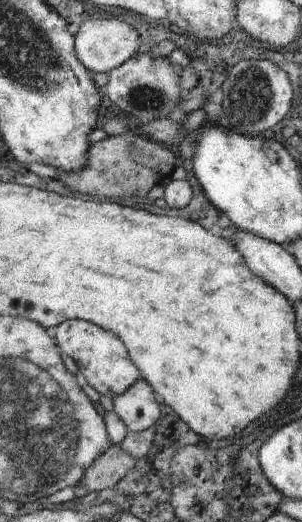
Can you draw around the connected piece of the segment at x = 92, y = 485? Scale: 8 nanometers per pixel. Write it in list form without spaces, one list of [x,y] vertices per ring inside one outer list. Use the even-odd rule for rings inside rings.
[[[113,444],[88,467],[79,485],[89,492],[99,492],[117,484],[136,464],[130,454]]]

